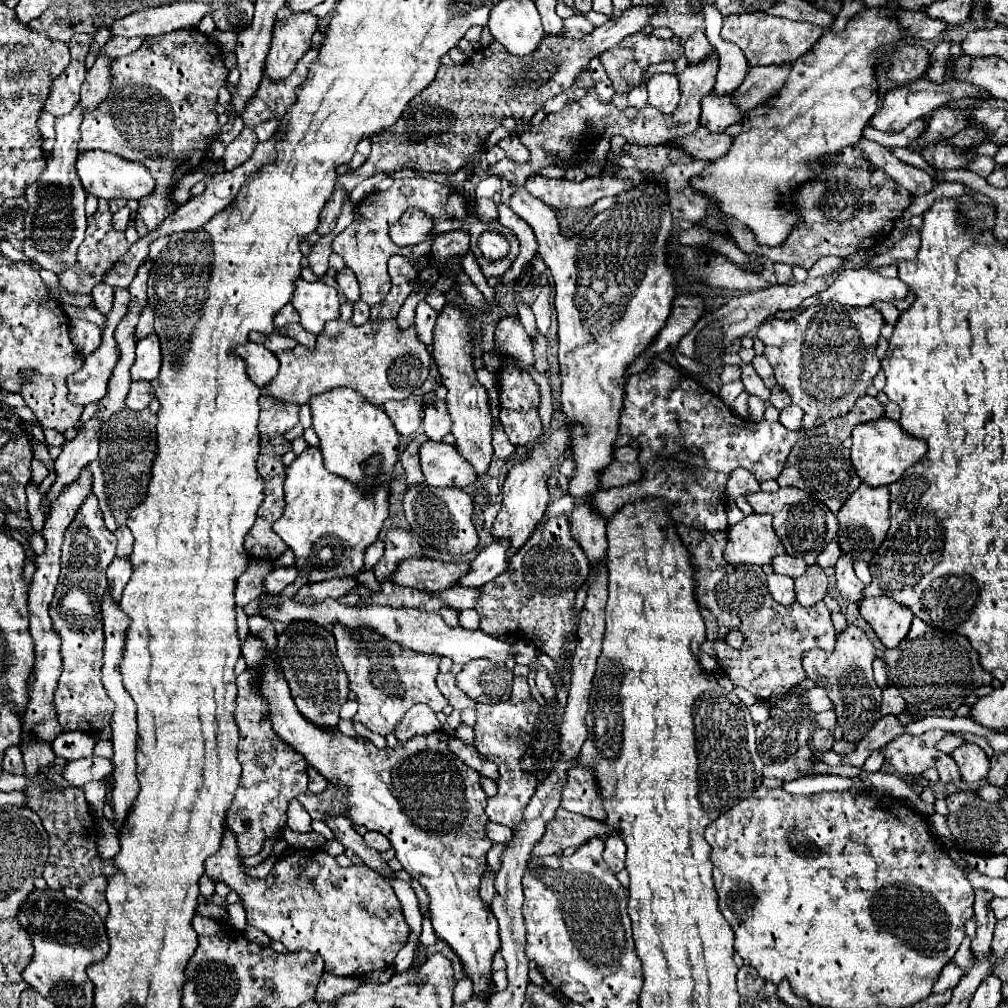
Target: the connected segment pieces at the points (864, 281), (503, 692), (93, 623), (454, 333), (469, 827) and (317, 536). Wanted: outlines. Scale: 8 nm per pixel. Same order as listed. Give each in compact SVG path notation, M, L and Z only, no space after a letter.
M841 271L837 281L819 293L821 301L835 301L851 307L869 307L873 301L905 299L909 293L901 279L881 277L877 271Z
M475 659L463 665L457 675L457 687L477 703L501 703L511 699L513 673L489 659Z
M91 495L65 531L61 547L61 573L51 601L51 621L61 635L63 673L55 691L55 709L63 731L101 731L111 723L115 703L101 683L103 665L103 619L101 601L107 591L105 571L115 557L117 539L103 525L97 497Z
M445 305L443 311L437 317L435 323L435 335L433 335L433 355L437 359L441 383L447 387L447 409L449 417L453 419L451 433L455 437L455 447L459 455L471 463L477 475L485 475L487 467L493 457L493 447L491 447L491 431L493 431L493 419L489 413L489 403L487 403L487 391L479 385L475 377L475 369L471 367L471 337L469 337L469 319L465 313L461 313L457 307Z
M247 635L247 639L241 645L241 653L249 667L263 665L263 679L259 683L259 689L263 697L267 699L271 723L275 733L287 741L297 753L301 753L309 765L313 765L323 777L327 777L331 783L337 783L347 789L347 801L349 801L349 817L357 825L365 825L371 831L383 833L391 847L395 849L395 857L403 865L403 869L417 881L429 895L429 919L433 923L433 931L437 939L445 941L453 953L459 957L465 977L473 981L473 997L489 999L495 991L495 983L491 979L493 975L493 955L499 951L501 941L497 933L497 919L491 913L489 905L479 895L479 879L487 867L487 851L491 849L491 839L487 839L485 825L489 823L485 815L485 803L487 795L481 789L481 773L467 767L457 755L451 755L447 741L451 735L445 731L435 731L431 735L423 737L411 737L407 743L397 743L395 747L377 749L371 741L351 739L345 737L341 731L321 731L295 709L295 703L291 699L289 687L279 673L279 669L273 665L271 657L265 651L265 643L255 637Z
M309 447L305 453L297 455L297 459L287 467L285 479L285 509L283 515L275 521L273 531L287 543L287 547L295 553L295 567L299 573L305 573L309 581L325 581L335 577L351 577L363 571L363 553L365 549L377 541L383 521L387 519L389 509L389 487L377 485L371 495L363 493L361 487L329 473L323 465L321 451L317 447Z

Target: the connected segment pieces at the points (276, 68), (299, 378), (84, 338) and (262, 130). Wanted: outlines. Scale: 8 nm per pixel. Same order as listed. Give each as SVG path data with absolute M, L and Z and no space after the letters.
M299 13L285 19L273 29L271 49L265 61L265 75L271 81L285 79L297 61L311 49L311 35L317 31L313 13Z
M395 319L367 321L359 327L355 327L349 321L329 321L325 333L317 337L317 345L313 349L297 345L293 351L279 351L277 359L281 363L279 373L265 387L265 393L277 403L307 405L313 395L321 395L337 387L351 387L357 393L361 393L361 397L367 403L381 407L389 399L407 399L429 377L429 353L425 351L425 345L417 339L415 327L401 331Z
M89 321L71 323L69 335L71 335L71 343L75 343L77 351L83 355L89 355L91 351L95 351L101 343L101 329Z
M269 119L267 123L259 123L259 127L255 127L253 131L257 133L257 139L259 139L259 141L267 141L267 139L271 139L271 137L275 135L277 127L279 127L279 121Z

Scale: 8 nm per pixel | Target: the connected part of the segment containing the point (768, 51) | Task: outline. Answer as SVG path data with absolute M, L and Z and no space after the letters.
M763 11L729 15L723 23L723 29L721 29L721 37L725 41L735 43L743 51L749 67L789 65L797 57L807 53L817 43L817 39L821 35L823 35L823 29L819 25L805 23L805 21L791 21L791 19L783 19L783 17L771 17L771 15L765 15Z

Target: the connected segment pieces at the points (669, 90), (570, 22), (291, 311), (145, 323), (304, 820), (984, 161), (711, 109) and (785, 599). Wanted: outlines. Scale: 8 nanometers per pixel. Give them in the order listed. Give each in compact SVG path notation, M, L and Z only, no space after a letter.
M655 73L647 81L649 105L665 115L671 115L679 105L679 81L669 73Z
M581 13L565 19L565 35L571 39L581 39L583 35L589 35L593 29L595 29L595 25L591 21L587 21L585 15L581 15Z
M287 303L277 315L275 315L275 327L283 327L287 323L297 323L299 321L299 313L295 311L295 307L291 303Z
M145 307L141 317L139 317L139 323L135 327L135 335L137 335L137 339L143 339L151 331L153 331L153 311L151 311L151 307Z
M291 799L291 807L287 807L287 827L295 833L311 831L311 817L297 799Z
M977 157L967 165L967 169L971 169L973 173L977 173L981 177L987 177L995 169L995 161L993 161L993 157Z
M709 93L701 103L701 125L711 133L723 133L729 125L741 123L743 111L735 107L733 95L715 95Z
M771 573L769 575L769 593L781 605L795 603L795 591L793 591L793 579L791 577Z

